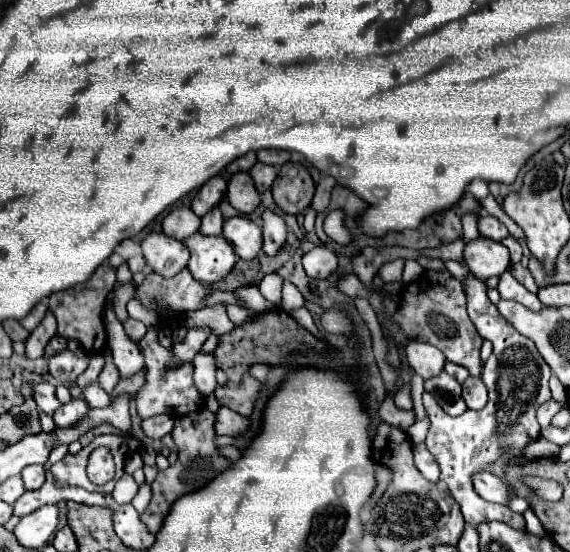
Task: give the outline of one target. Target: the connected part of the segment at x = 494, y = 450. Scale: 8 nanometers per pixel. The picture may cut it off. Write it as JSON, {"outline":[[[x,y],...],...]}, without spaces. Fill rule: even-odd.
{"outline":[[[468,273],[462,281],[466,293],[466,309],[476,325],[482,339],[488,339],[494,347],[490,359],[484,365],[482,381],[488,385],[488,403],[478,411],[464,411],[460,417],[450,417],[430,393],[424,393],[424,407],[432,421],[426,447],[434,455],[440,465],[440,481],[446,483],[450,495],[458,501],[462,515],[468,525],[478,525],[482,521],[504,521],[516,529],[524,529],[524,517],[512,513],[506,505],[484,501],[472,487],[472,475],[484,471],[498,459],[504,457],[504,447],[510,447],[514,455],[522,453],[524,445],[534,441],[540,435],[540,427],[536,421],[536,407],[550,399],[550,367],[538,355],[534,343],[518,333],[490,303],[486,295],[484,281],[476,279]]]}

